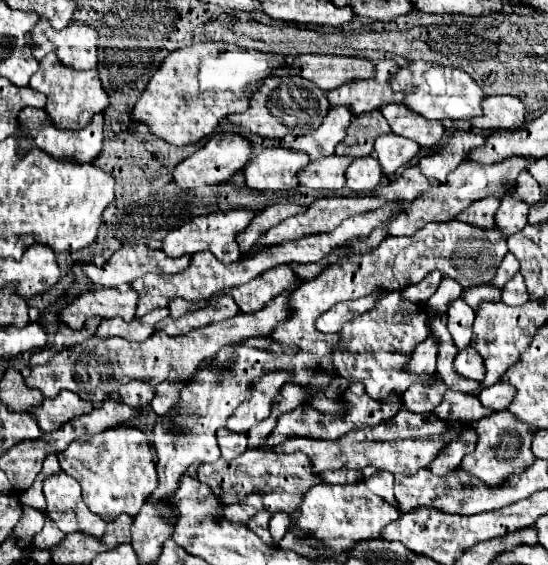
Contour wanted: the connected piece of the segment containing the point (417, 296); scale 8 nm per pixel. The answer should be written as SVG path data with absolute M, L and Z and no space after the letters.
M435 270L435 272L431 272L429 276L425 276L421 282L411 284L411 286L407 286L405 290L401 290L401 298L403 298L403 300L409 300L409 302L413 302L413 304L421 304L421 306L423 306L423 304L429 300L429 296L435 294L435 290L439 288L441 280L443 280L443 274Z

